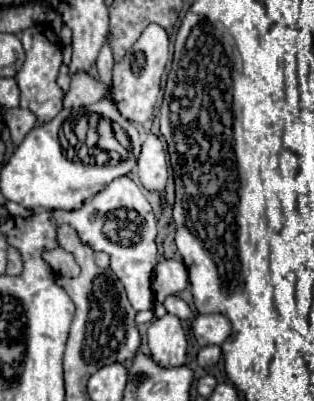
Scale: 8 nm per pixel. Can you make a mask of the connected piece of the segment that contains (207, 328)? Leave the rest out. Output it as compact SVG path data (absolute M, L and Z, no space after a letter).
M199 314L193 324L193 334L199 346L223 344L231 334L231 322L223 314Z

